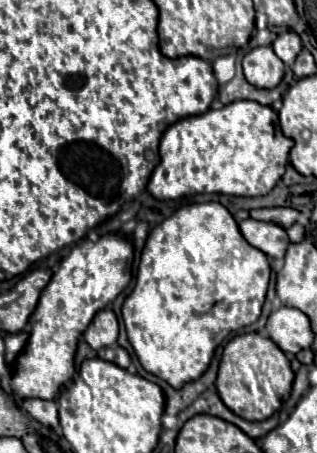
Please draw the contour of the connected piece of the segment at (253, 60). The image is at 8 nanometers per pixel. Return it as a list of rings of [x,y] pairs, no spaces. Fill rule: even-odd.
[[[260,46],[248,52],[242,66],[246,80],[256,88],[274,88],[284,76],[284,64],[270,46]]]

